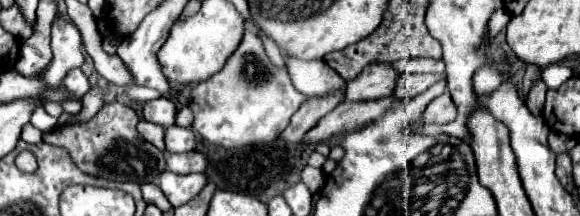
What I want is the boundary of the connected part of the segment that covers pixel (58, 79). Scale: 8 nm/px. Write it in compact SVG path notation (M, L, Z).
M62 17L56 19L52 25L52 53L54 59L50 65L40 73L40 81L46 87L64 87L64 79L68 71L78 69L84 65L84 55L82 55L82 35L72 21L66 21Z

